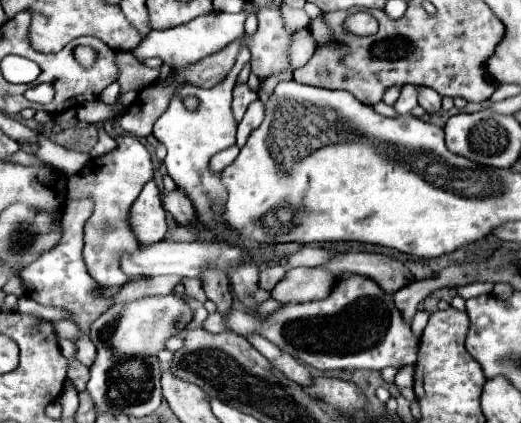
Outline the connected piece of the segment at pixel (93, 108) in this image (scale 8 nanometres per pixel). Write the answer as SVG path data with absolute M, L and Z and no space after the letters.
M129 91L121 96L119 102L116 102L112 106L103 104L101 100L93 100L93 102L81 104L77 108L77 120L89 122L89 124L97 124L97 122L103 122L107 118L115 118L115 114L133 104L137 96L138 93L136 91Z

